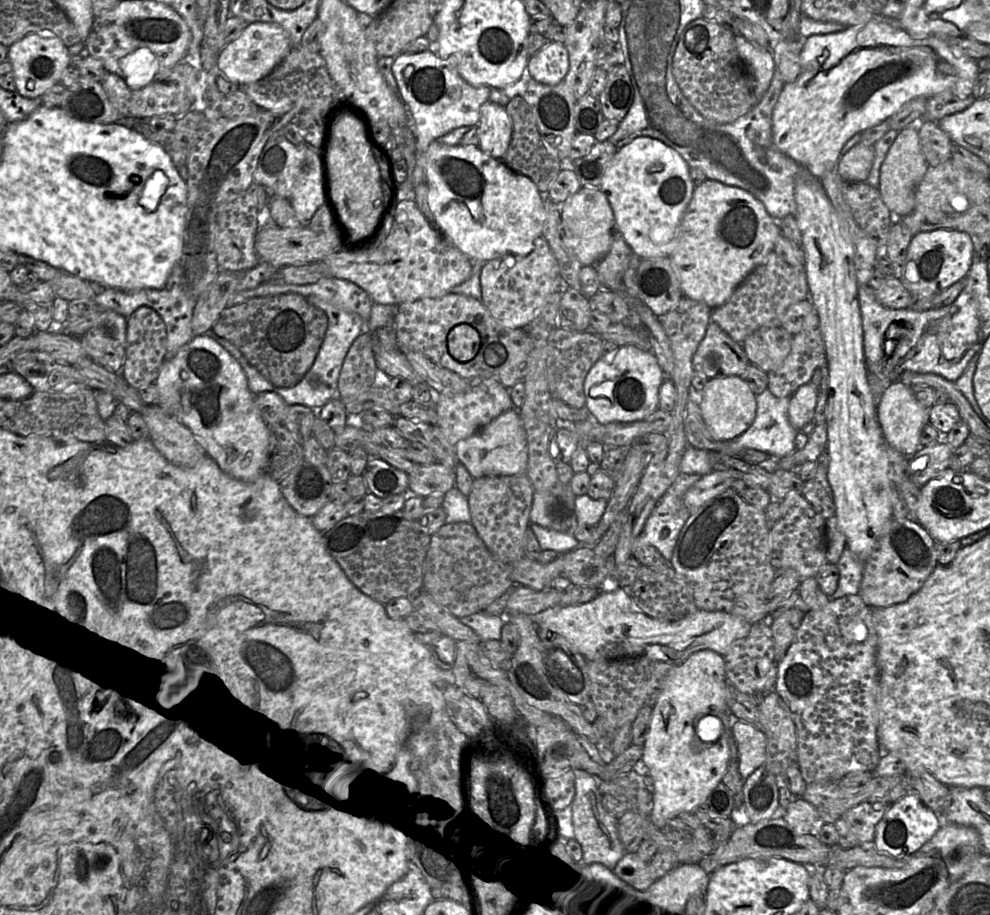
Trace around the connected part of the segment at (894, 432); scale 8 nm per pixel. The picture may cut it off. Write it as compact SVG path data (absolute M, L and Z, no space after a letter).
M896 380L878 399L877 419L887 443L904 455L911 455L921 448L920 435L923 427L929 423L929 409L917 401L910 386Z

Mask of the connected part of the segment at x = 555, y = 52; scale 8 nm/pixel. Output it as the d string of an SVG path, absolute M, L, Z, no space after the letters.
M549 42L529 57L526 70L530 78L539 83L561 83L569 70L569 55L564 43Z

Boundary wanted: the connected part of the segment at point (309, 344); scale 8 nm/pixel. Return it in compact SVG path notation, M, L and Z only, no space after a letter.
M284 293L227 307L211 330L232 343L273 385L292 387L302 380L315 360L327 330L327 315L302 295Z

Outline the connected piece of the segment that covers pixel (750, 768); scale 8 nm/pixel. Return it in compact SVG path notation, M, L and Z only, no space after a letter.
M738 720L732 726L732 738L738 753L739 773L746 780L765 764L766 736L755 726Z

